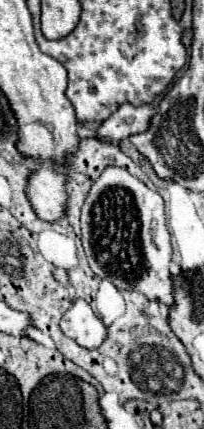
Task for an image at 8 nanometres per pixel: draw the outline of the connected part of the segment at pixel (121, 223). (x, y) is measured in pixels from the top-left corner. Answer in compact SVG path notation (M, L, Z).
M109 166L93 184L91 192L85 198L85 204L81 208L81 236L83 236L83 248L89 260L91 270L103 278L115 284L119 290L137 290L145 294L149 300L161 302L165 306L175 306L173 298L173 280L169 272L171 264L171 240L169 230L165 226L165 210L163 210L163 198L149 190L141 180L133 178L127 170Z

